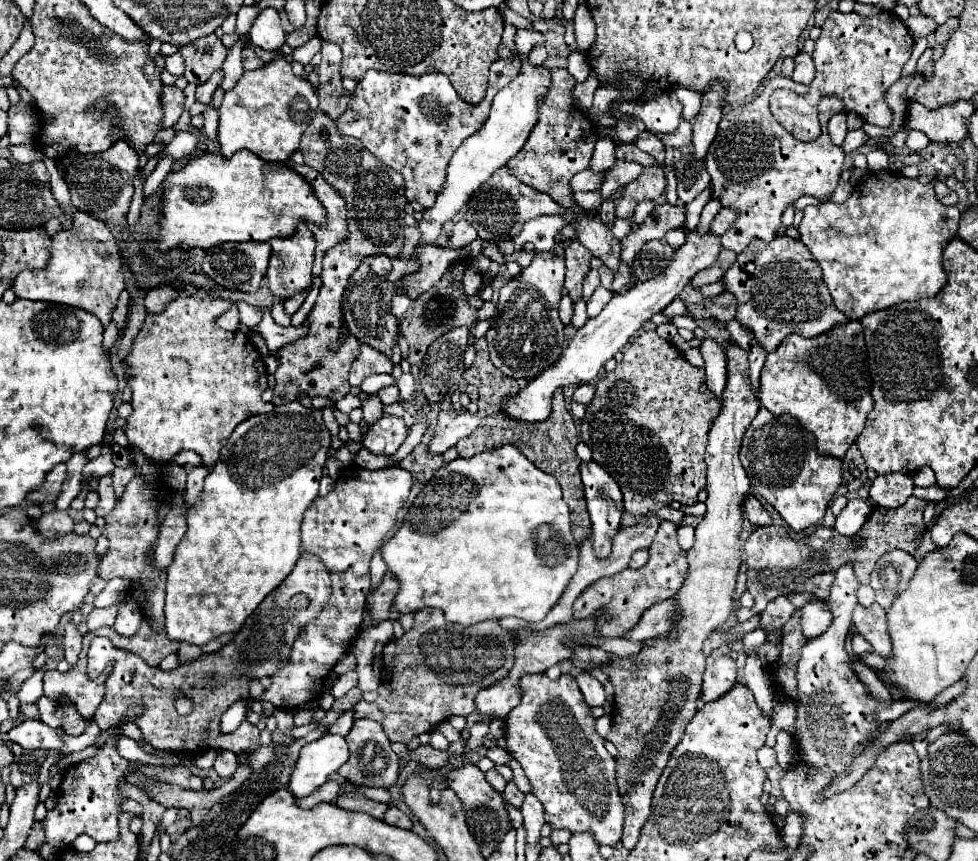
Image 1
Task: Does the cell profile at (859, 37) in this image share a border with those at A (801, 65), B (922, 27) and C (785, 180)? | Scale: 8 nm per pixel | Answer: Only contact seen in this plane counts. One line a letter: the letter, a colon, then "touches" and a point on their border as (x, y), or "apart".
A: touches (815, 70)
B: touches (908, 31)
C: touches (780, 123)

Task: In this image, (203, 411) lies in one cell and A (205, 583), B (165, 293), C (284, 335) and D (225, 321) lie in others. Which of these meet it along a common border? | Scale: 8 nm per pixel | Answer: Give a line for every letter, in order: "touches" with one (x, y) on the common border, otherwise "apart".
A: touches (232, 432)
B: touches (169, 301)
C: touches (260, 319)
D: touches (223, 313)

